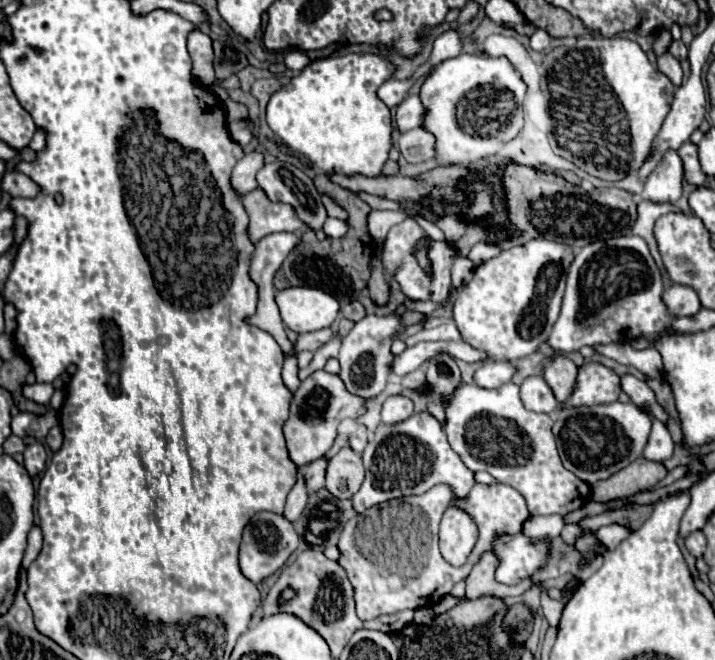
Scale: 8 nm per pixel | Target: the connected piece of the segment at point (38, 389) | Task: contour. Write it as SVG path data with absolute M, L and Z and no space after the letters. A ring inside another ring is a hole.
M35 383L35 385L25 385L23 387L25 397L31 399L31 401L37 401L41 405L49 405L53 391L55 391L55 387L49 385L49 383Z

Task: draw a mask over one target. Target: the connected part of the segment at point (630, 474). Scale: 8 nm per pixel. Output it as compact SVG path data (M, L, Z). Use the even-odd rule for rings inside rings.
M639 457L629 467L617 471L609 479L591 485L591 499L593 501L611 501L623 495L635 495L657 485L667 475L667 467L657 461L649 461Z

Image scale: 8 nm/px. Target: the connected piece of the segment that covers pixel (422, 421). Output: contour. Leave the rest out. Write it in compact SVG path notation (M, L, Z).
M425 411L393 427L381 425L363 451L363 465L365 481L351 499L357 513L397 497L421 495L437 483L449 483L457 497L465 497L475 483L473 471L469 471L461 457L451 449L443 427Z

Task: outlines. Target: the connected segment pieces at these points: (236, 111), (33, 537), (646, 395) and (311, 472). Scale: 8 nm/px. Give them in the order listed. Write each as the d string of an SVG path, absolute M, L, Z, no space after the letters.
M227 99L225 101L225 109L227 109L227 119L229 121L235 121L235 119L241 119L241 117L247 117L247 107L233 101L233 99Z
M35 525L31 531L29 531L29 537L27 537L27 551L25 551L25 557L23 557L23 567L27 569L31 565L31 561L39 555L41 551L41 529Z
M619 375L619 385L621 385L621 391L627 393L635 405L649 405L651 413L657 419L661 419L663 423L667 423L667 413L657 403L657 399L655 399L653 391L647 387L645 379L639 379L635 375Z
M323 457L317 459L317 463L309 463L309 467L305 467L303 477L305 477L305 485L307 485L309 493L317 493L323 487L325 467L327 467L327 461Z

